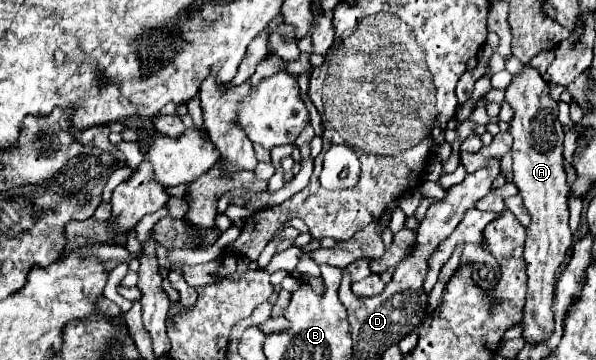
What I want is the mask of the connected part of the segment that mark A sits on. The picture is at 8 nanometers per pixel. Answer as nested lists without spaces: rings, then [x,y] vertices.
[[[523,65],[523,69],[513,75],[507,87],[507,103],[513,109],[513,119],[509,123],[509,133],[513,137],[513,183],[517,185],[523,205],[531,215],[531,225],[527,227],[525,241],[525,263],[529,275],[523,337],[529,343],[543,341],[553,329],[553,287],[555,273],[565,259],[567,249],[573,243],[573,233],[569,229],[569,207],[567,207],[567,179],[563,171],[563,125],[557,121],[557,101],[549,95],[549,85],[541,77],[539,69],[533,65]]]

